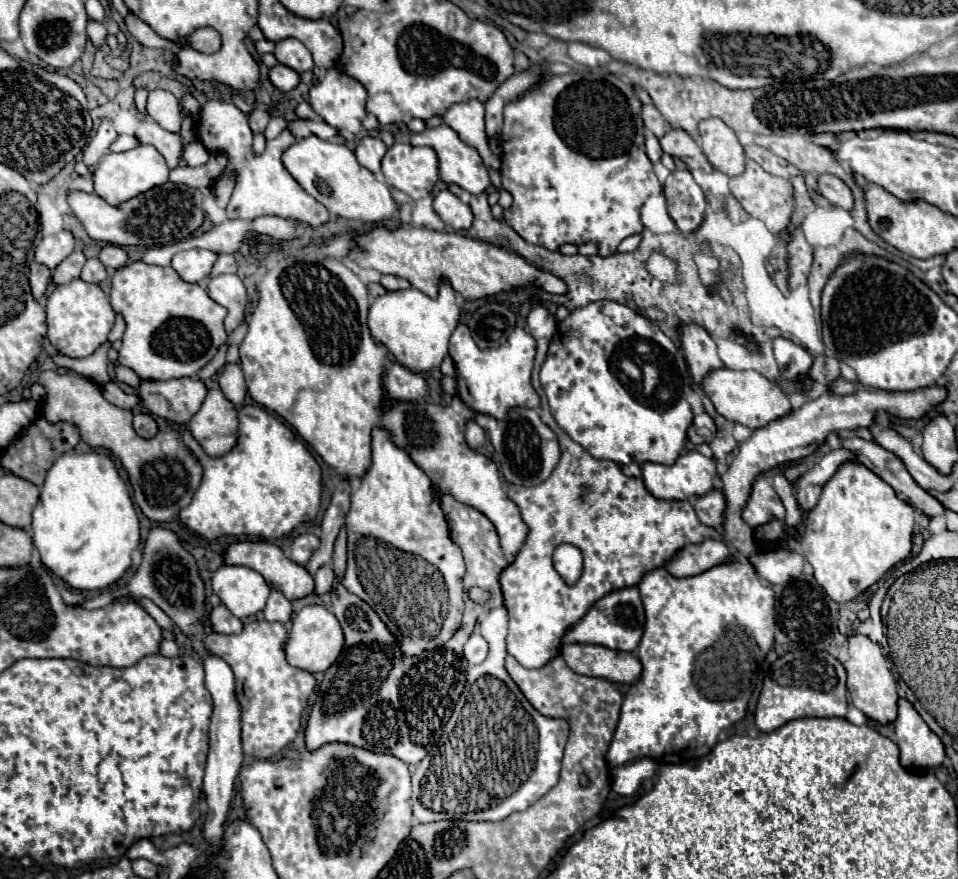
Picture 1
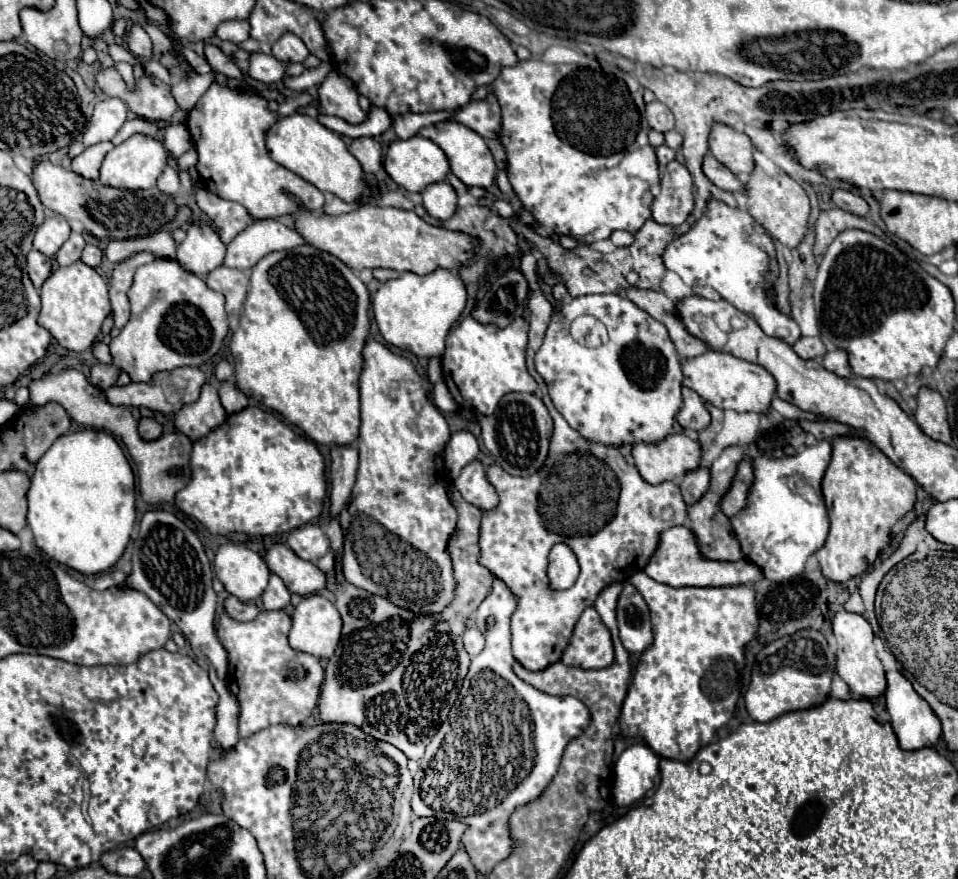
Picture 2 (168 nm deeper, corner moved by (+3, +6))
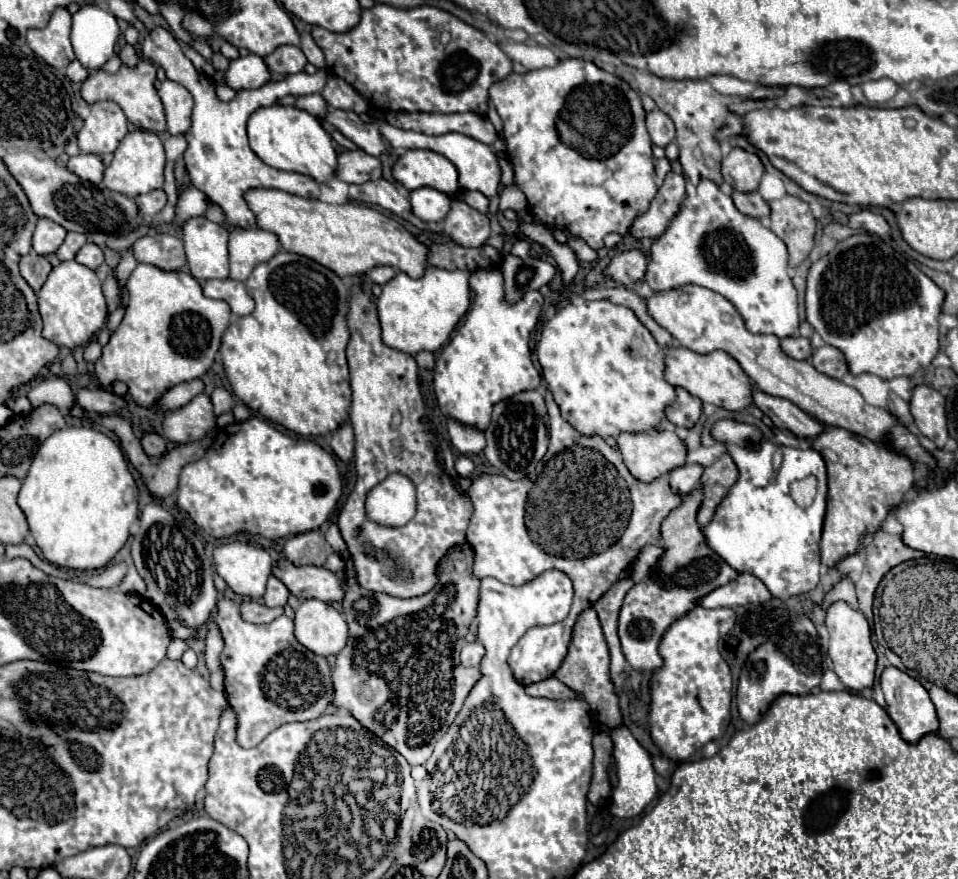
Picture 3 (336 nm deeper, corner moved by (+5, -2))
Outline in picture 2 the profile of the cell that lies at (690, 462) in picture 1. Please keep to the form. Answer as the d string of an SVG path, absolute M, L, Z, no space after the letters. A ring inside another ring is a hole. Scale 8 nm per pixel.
M673 433L653 445L633 445L633 459L639 475L647 483L659 485L697 471L701 465L701 445L683 433Z

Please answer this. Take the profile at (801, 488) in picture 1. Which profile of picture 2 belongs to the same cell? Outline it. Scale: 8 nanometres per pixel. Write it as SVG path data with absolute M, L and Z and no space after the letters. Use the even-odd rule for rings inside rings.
M819 441L815 447L807 447L795 457L769 459L765 455L755 457L753 471L755 481L749 493L749 505L739 515L731 517L731 527L741 541L741 549L769 581L787 581L803 573L805 561L827 539L829 521L823 505L813 505L799 495L795 477L799 475L823 475L831 461L831 443Z

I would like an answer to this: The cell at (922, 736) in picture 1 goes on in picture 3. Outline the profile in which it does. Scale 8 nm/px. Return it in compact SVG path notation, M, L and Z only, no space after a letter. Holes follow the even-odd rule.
M889 665L883 673L881 673L881 689L885 693L885 701L887 701L887 713L889 717L895 721L895 725L901 731L901 737L907 743L917 743L923 735L927 733L937 733L939 731L939 719L935 715L935 707L929 699L927 689L913 679L911 675L907 675L905 671Z

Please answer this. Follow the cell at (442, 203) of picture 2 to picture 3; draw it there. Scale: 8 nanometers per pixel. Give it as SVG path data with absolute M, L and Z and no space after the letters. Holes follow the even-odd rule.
M421 187L411 191L409 203L411 203L413 215L427 223L441 221L445 217L445 211L449 211L449 197L431 187Z

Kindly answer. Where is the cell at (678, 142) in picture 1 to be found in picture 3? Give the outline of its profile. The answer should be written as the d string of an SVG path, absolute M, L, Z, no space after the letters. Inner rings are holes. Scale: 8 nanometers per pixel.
M733 191L731 193L737 209L749 217L755 217L755 219L763 219L763 217L769 217L771 209L769 209L769 203L759 195L759 193L741 193L741 191Z

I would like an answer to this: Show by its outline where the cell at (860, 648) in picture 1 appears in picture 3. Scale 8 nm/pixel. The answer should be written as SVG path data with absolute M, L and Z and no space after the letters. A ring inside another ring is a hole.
M837 601L831 603L831 607L827 609L825 625L829 631L829 657L833 661L833 669L841 679L841 683L851 691L861 691L865 687L871 687L875 679L877 655L871 645L871 629L865 615L857 609L851 609L847 603Z

